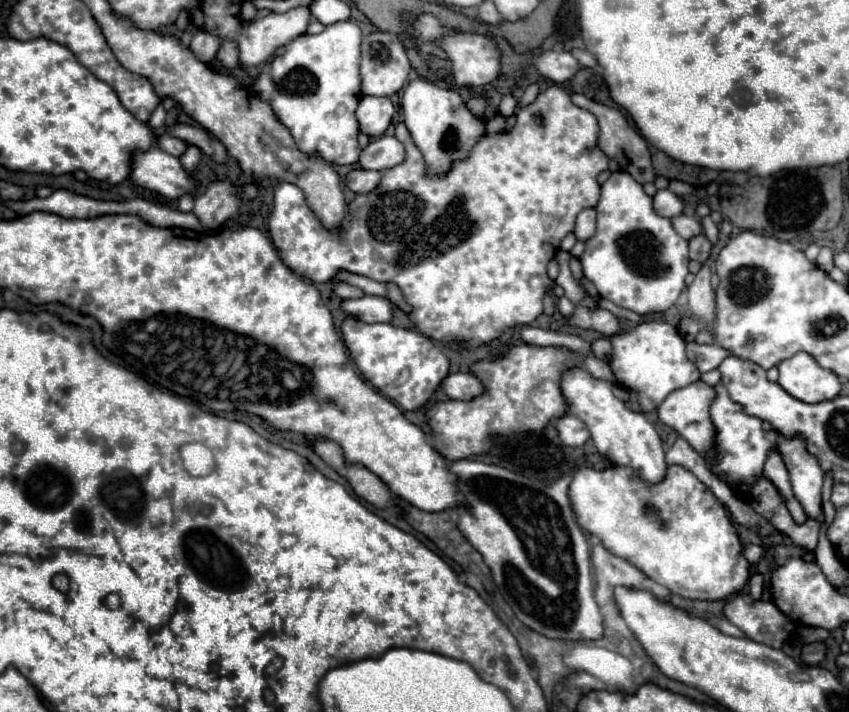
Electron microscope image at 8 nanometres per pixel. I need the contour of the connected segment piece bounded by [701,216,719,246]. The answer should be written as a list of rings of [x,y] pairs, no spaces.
[[[705,216],[705,218],[701,220],[701,224],[703,224],[705,236],[707,236],[709,242],[715,246],[715,244],[717,244],[717,238],[719,238],[719,228],[717,228],[717,224],[713,224],[713,220],[711,220],[709,216]]]

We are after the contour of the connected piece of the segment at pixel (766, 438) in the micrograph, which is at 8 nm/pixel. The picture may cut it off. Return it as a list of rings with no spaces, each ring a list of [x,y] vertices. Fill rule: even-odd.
[[[719,382],[715,386],[717,390],[717,398],[711,404],[711,418],[713,424],[717,428],[717,464],[709,466],[721,480],[727,482],[745,482],[751,484],[755,478],[759,478],[763,474],[763,464],[767,460],[767,452],[775,450],[775,432],[765,432],[761,428],[761,418],[745,414],[743,406],[733,402],[727,388],[723,388],[723,382]]]

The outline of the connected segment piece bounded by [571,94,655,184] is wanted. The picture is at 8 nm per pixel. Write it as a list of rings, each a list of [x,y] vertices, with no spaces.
[[[571,94],[571,100],[573,100],[579,108],[585,108],[585,110],[589,110],[591,114],[597,116],[599,128],[601,128],[599,148],[601,148],[609,158],[613,158],[623,172],[631,174],[631,176],[633,176],[637,182],[641,182],[641,184],[655,180],[655,172],[653,172],[653,166],[651,166],[651,156],[649,156],[649,150],[647,150],[647,142],[645,142],[643,136],[629,124],[629,120],[625,118],[625,114],[623,114],[621,110],[603,106],[603,104],[599,104],[599,102],[595,102],[595,100],[589,100],[589,98],[583,96],[583,94]]]

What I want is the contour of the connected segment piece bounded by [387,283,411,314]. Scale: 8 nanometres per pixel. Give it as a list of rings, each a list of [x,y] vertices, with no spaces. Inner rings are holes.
[[[388,283],[388,296],[387,298],[396,306],[401,309],[405,314],[409,314],[411,312],[411,306],[405,302],[399,288],[393,284],[393,283]]]

